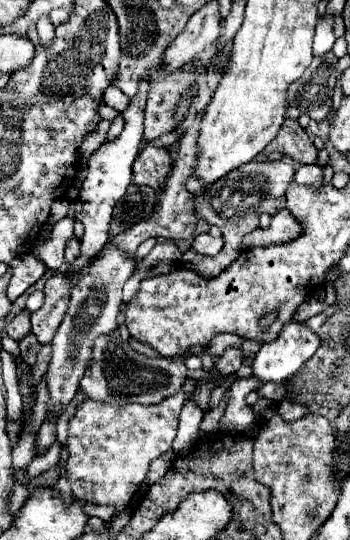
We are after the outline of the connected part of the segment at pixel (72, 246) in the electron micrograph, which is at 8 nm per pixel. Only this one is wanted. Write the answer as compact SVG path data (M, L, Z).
M71 238L69 242L67 242L67 248L65 248L65 262L67 264L73 264L77 258L79 258L79 240L77 238Z

